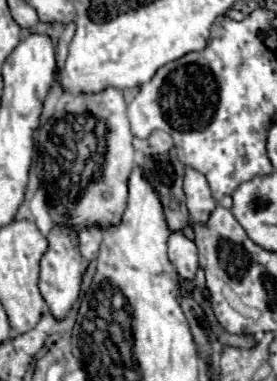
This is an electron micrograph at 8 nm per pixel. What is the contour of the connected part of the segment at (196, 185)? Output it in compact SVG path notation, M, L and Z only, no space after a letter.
M186 169L184 193L186 193L186 207L190 213L190 219L196 225L206 225L210 219L210 213L216 207L216 201L210 195L210 187L206 179L200 173L194 173L194 169Z

